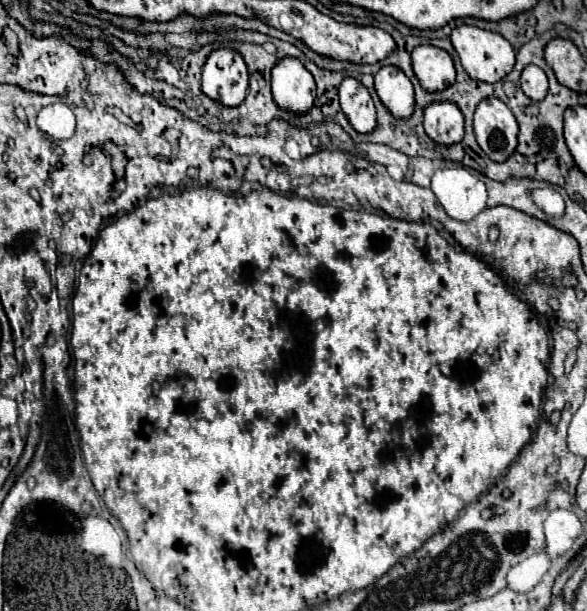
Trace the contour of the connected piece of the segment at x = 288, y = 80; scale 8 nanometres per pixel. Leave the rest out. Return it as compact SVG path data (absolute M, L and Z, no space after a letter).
M286 56L272 68L272 94L280 108L306 114L314 104L316 84L298 58Z

